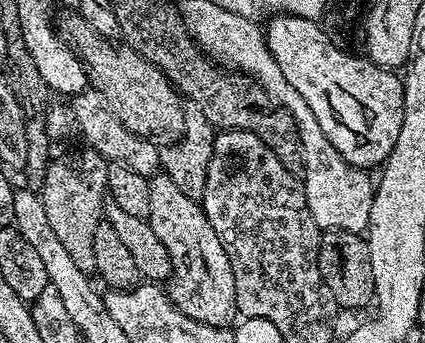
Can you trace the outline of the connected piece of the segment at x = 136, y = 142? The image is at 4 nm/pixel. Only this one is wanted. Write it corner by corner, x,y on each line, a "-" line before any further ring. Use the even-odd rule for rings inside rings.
87,87
85,92
77,92
69,101
69,115
73,117
73,127
77,135
83,136
85,147
96,150
107,162
113,162
120,166
128,166
128,170
136,170
136,174
144,177
151,177
159,171
160,168
160,148
153,139
145,136
132,134
120,118
108,106
108,98
100,94
92,87

